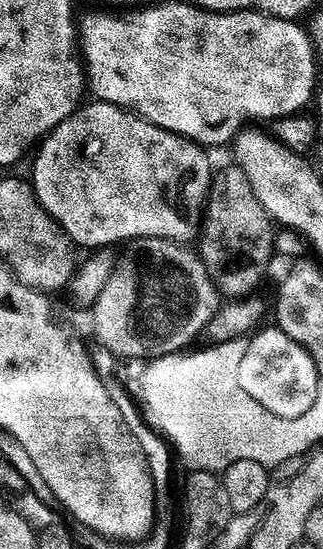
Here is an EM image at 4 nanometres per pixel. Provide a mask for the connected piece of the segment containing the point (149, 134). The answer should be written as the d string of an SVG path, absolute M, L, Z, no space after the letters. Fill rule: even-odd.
M90 100L85 104L79 105L78 109L64 119L56 128L51 130L45 138L41 139L37 147L38 155L34 158L34 171L28 174L29 181L34 188L34 194L38 198L38 203L56 220L56 224L62 226L62 231L70 237L71 243L75 247L81 246L110 246L113 242L122 242L125 238L166 238L170 242L181 242L190 244L199 237L204 211L206 209L206 196L210 193L210 158L205 149L193 142L191 138L180 136L176 132L168 132L156 124L152 124L148 119L142 118L139 114L131 114L129 110L122 109L121 106L114 106L110 102L100 102Z

